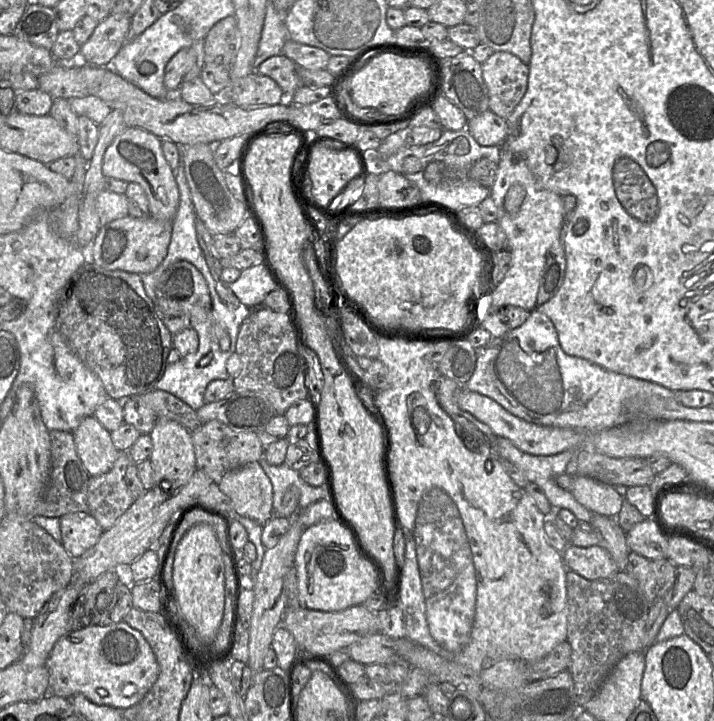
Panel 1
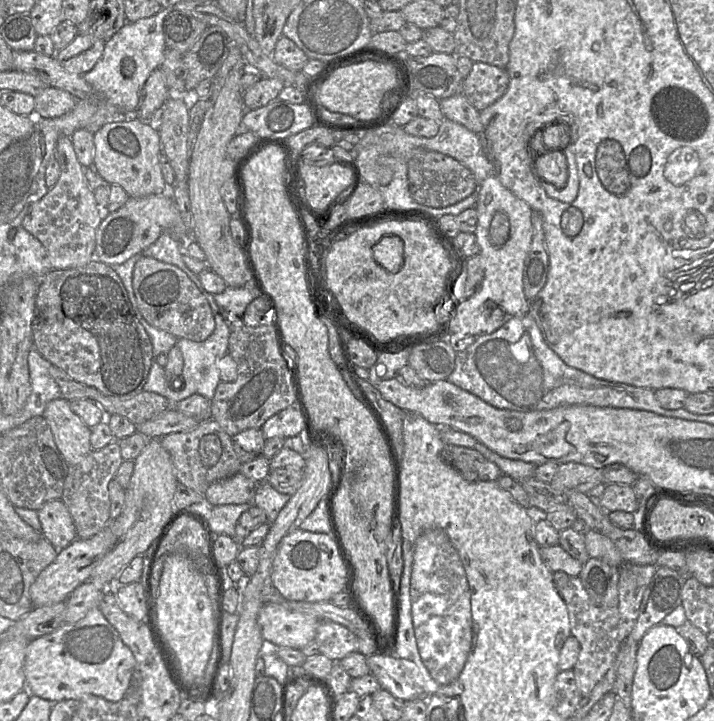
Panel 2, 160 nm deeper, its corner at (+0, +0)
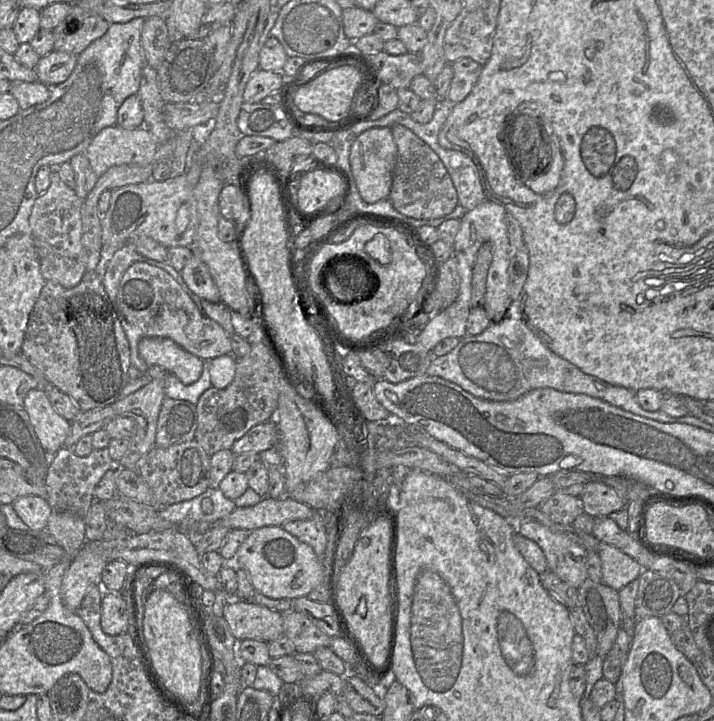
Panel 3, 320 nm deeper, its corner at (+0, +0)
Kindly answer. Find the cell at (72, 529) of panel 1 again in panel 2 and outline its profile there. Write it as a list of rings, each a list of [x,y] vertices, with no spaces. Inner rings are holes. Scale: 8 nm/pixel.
[[[61,500],[45,503],[37,514],[42,537],[56,549],[62,550],[78,539],[74,521]]]

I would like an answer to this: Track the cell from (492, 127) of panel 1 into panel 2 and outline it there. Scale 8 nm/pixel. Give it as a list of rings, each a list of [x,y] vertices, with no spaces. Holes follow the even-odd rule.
[[[463,94],[445,98],[439,102],[444,119],[458,123],[475,134],[480,132],[480,112]]]

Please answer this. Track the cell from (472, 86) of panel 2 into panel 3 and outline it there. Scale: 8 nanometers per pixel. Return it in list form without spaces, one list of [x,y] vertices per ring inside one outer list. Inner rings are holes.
[[[461,58],[451,63],[453,78],[447,94],[447,100],[452,105],[464,100],[476,84],[482,65],[471,58]]]

